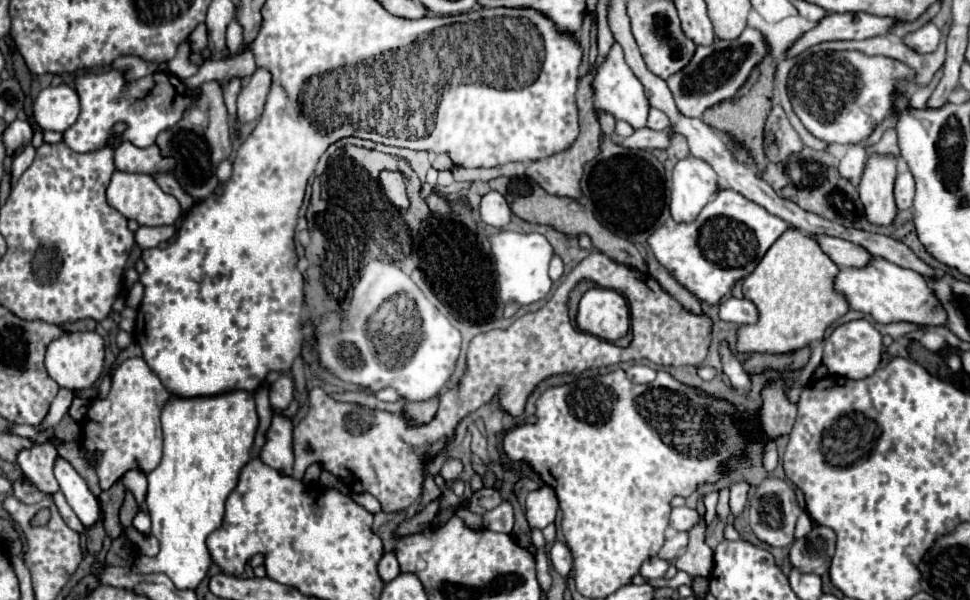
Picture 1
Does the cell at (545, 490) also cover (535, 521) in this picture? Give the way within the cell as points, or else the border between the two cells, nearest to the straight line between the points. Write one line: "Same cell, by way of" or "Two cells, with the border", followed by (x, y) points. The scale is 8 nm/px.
Same cell, by way of (536, 513)

